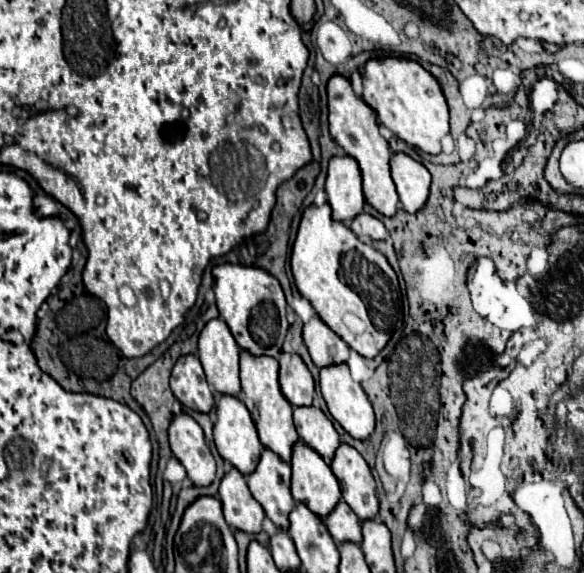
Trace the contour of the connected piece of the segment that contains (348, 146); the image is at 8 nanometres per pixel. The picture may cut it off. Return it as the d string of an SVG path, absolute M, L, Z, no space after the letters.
M336 73L330 77L328 85L326 85L326 93L328 93L328 121L330 121L330 135L334 137L334 141L338 145L342 145L342 149L346 151L346 155L354 157L358 161L358 167L362 171L362 185L364 185L364 197L366 201L382 215L386 217L394 217L396 215L396 205L398 205L398 193L394 187L394 181L390 177L390 145L388 141L380 135L380 123L378 123L378 115L374 115L374 109L354 93L352 83L348 77Z

